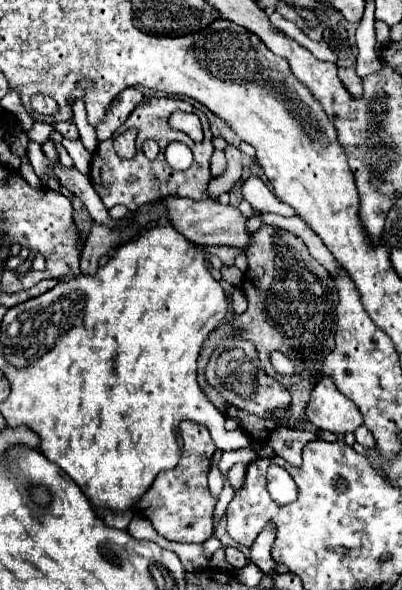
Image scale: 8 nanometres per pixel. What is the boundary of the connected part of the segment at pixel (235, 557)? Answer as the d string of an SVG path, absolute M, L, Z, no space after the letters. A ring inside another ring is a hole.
M225 547L225 559L229 565L233 565L235 569L239 567L245 567L247 565L247 559L245 555L239 551L239 549L233 549L233 547Z

